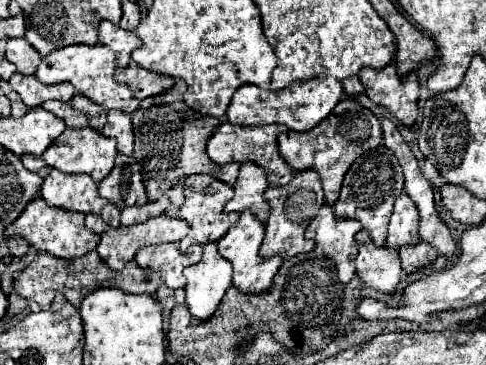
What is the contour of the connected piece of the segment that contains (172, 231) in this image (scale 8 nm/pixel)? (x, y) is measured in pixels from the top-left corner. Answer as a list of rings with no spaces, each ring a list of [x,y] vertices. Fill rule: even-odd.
[[[87,215],[87,217],[85,217],[85,223],[87,223],[87,227],[89,227],[91,231],[95,231],[95,233],[101,237],[101,241],[99,241],[99,245],[97,245],[97,253],[99,253],[101,259],[103,259],[111,269],[115,269],[115,271],[121,271],[121,269],[125,267],[125,263],[133,261],[135,253],[137,253],[141,247],[145,247],[145,245],[161,245],[161,243],[175,243],[175,241],[181,241],[181,239],[187,235],[187,231],[189,231],[187,221],[183,221],[183,219],[171,219],[171,217],[167,217],[167,215],[149,219],[149,221],[141,223],[141,225],[117,227],[117,229],[105,225],[103,219],[99,219],[97,215]]]

